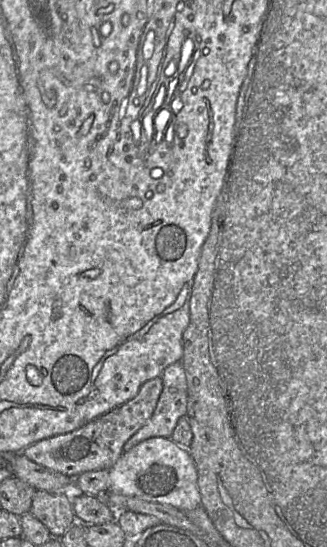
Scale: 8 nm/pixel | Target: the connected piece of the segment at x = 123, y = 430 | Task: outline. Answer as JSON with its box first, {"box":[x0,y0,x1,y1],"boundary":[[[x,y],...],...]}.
{"box":[22,377,163,477],"boundary":[[[161,377],[151,379],[145,382],[140,387],[137,395],[126,403],[86,423],[85,425],[74,431],[54,435],[52,437],[37,441],[25,448],[22,453],[31,461],[34,461],[39,465],[42,465],[46,468],[52,469],[69,477],[77,477],[78,475],[86,471],[101,469],[109,470],[121,457],[122,453],[124,452],[123,447],[128,439],[133,434],[135,434],[142,426],[144,426],[152,416],[162,389],[163,382]]]}

